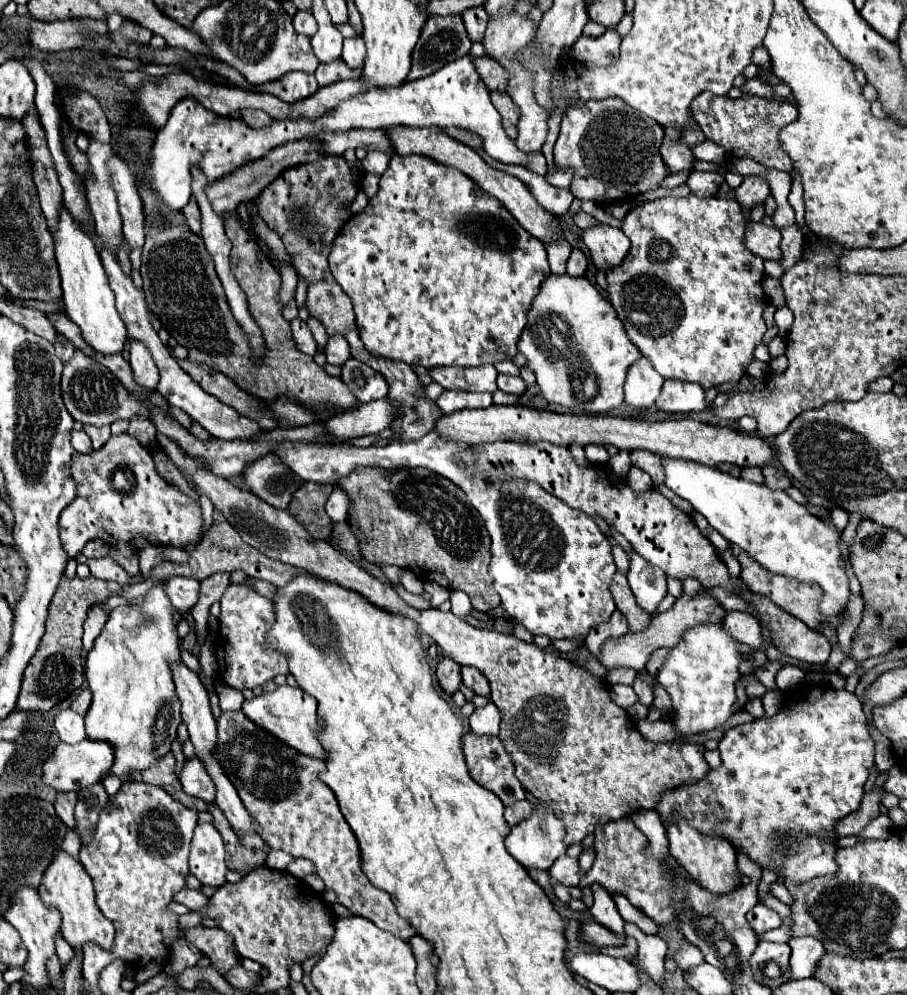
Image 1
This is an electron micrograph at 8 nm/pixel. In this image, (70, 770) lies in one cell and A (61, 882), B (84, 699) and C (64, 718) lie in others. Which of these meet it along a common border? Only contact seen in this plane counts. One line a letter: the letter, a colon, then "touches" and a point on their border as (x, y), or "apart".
A: apart
B: apart
C: touches (72, 744)

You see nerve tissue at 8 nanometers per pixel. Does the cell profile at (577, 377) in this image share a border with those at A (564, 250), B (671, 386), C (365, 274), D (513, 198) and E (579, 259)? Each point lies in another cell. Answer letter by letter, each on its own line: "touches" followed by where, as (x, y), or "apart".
A: touches (558, 275)
B: apart
C: touches (527, 311)
D: apart
E: touches (574, 277)

